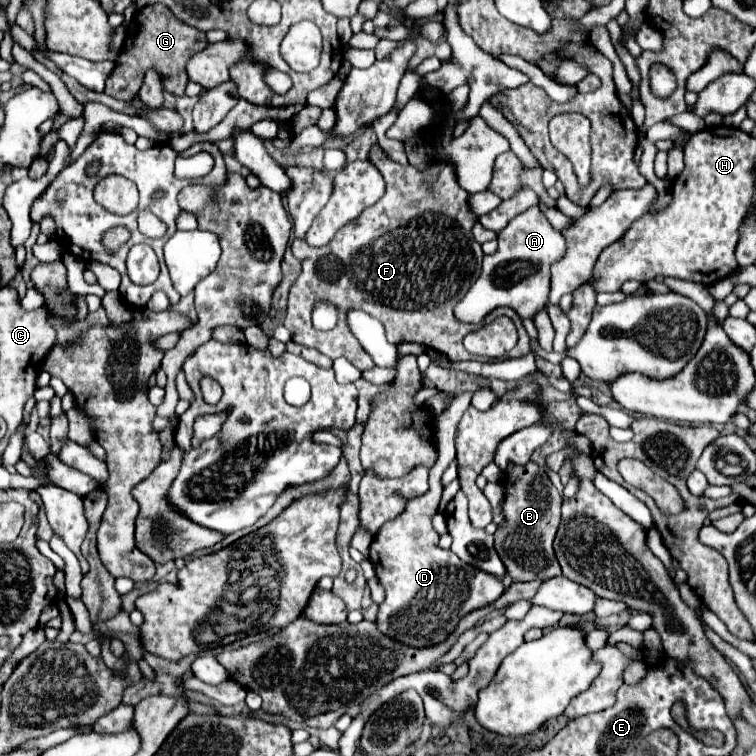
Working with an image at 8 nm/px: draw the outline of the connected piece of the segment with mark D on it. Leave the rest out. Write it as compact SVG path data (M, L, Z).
M472 392L458 394L450 408L436 418L436 446L438 460L430 468L430 488L426 494L410 498L406 502L406 510L402 516L386 522L370 544L370 558L374 560L376 576L386 590L386 600L378 608L376 624L378 630L392 640L398 640L406 646L428 648L434 644L446 642L446 638L458 628L458 622L472 610L484 608L500 598L504 592L502 582L494 576L476 570L464 564L450 550L442 550L438 546L438 532L432 528L432 514L438 510L440 494L442 494L442 474L450 466L456 456L454 436L456 426L470 406Z

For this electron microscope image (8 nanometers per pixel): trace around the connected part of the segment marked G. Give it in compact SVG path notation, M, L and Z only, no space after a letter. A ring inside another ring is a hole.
M150 4L138 10L128 24L126 40L122 52L116 60L112 74L106 78L106 94L118 100L130 100L138 94L143 82L144 72L148 68L156 68L162 74L164 90L174 96L184 96L184 88L188 82L186 76L186 60L196 52L206 48L206 36L202 30L188 26L186 22L178 20L168 6L164 4Z

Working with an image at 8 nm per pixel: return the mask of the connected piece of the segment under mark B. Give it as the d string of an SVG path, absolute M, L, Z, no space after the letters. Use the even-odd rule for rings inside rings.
M528 462L526 466L510 466L500 482L506 488L506 502L504 502L506 524L496 530L494 540L496 540L496 552L506 566L506 572L514 582L530 582L536 578L548 580L560 576L560 564L552 548L560 524L560 506L562 506L560 492L554 488L544 468L536 466L534 462ZM526 556L528 556L528 568L526 568Z

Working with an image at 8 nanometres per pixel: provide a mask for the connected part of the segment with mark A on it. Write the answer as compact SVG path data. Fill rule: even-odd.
M538 206L528 208L526 212L514 216L504 230L498 232L498 250L492 256L484 256L482 274L472 284L468 294L456 304L454 316L466 324L480 324L494 308L498 306L510 306L518 312L520 318L532 318L536 312L540 312L548 304L550 296L550 266L558 262L566 254L566 240L564 236L550 226L546 216Z

